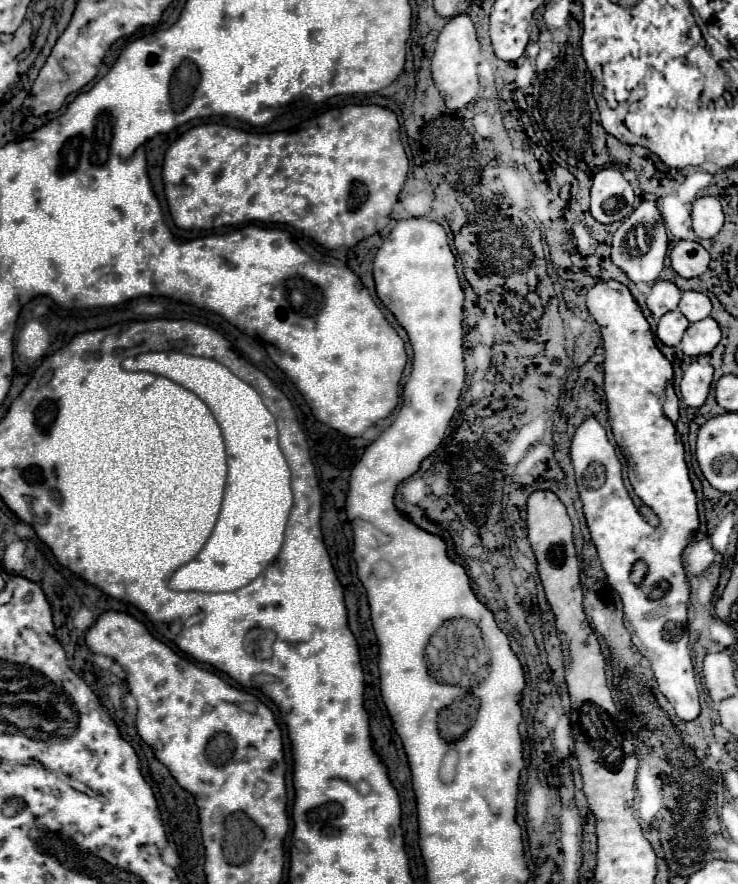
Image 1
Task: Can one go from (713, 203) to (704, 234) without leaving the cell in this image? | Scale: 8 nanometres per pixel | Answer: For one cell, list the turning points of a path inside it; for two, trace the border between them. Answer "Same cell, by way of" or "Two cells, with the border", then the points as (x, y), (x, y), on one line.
Same cell, by way of (714, 219)

